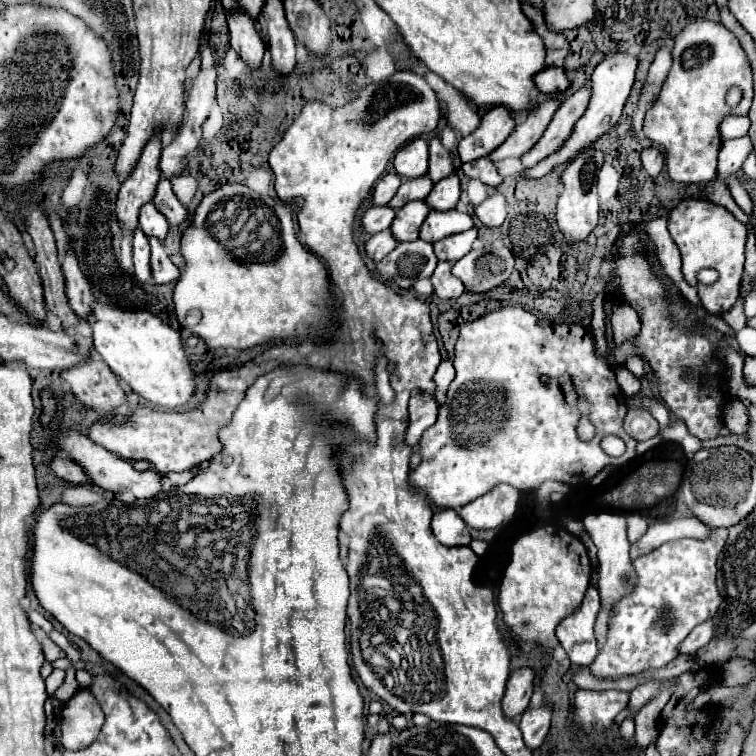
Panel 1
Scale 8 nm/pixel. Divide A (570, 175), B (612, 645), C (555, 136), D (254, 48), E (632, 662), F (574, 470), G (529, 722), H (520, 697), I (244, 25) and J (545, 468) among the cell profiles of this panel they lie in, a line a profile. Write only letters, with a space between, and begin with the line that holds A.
A
B E
C
D I
F J
G
H

